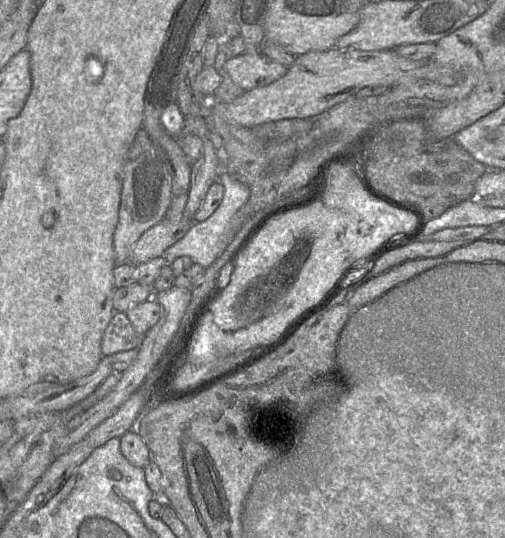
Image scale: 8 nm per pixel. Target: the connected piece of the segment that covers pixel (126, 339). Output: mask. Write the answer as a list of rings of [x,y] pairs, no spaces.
[[[124,312],[113,314],[101,341],[102,355],[111,356],[115,353],[137,349],[142,341]]]

